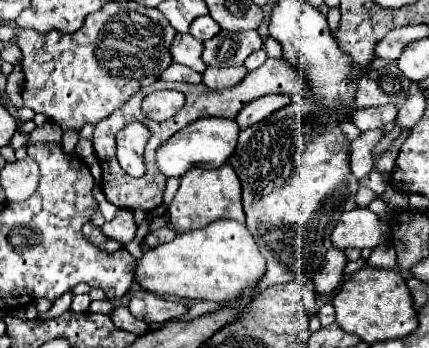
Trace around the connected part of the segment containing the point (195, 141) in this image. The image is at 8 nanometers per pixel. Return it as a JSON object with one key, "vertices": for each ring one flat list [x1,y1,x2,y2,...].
{"vertices":[[209,117,209,119,197,119,195,123,187,125,179,133,175,133,163,147,157,151,157,165,161,173,167,177,181,177,193,167,221,167,223,163,229,161,229,157,235,151,237,145,237,135,239,135,239,125,235,119,219,119,219,117]]}

